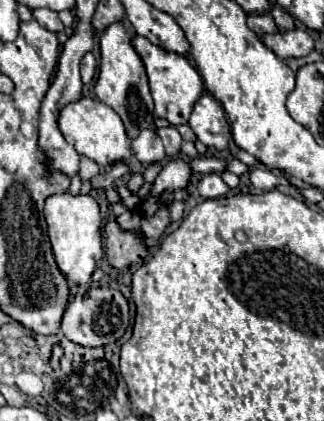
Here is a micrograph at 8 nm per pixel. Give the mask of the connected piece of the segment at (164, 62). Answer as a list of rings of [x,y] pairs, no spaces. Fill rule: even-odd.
[[[136,36],[132,44],[146,64],[146,72],[148,72],[148,80],[150,80],[150,92],[152,92],[152,98],[156,104],[156,116],[168,120],[172,126],[188,124],[192,108],[204,92],[202,78],[200,78],[198,70],[194,68],[194,64],[184,56],[160,50],[158,46],[154,46],[152,42],[148,42],[142,36]]]

